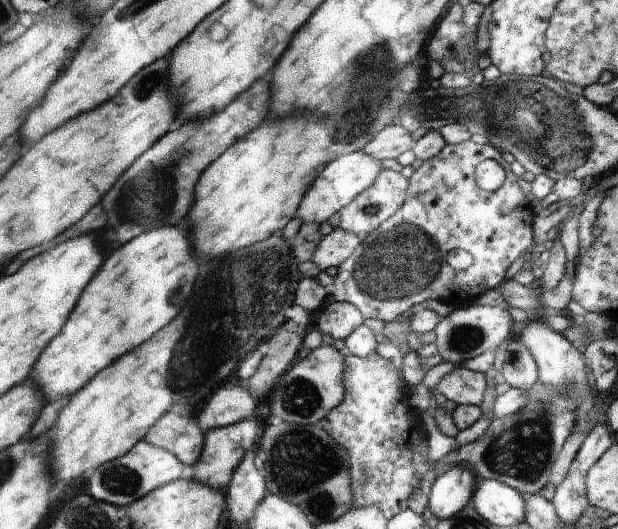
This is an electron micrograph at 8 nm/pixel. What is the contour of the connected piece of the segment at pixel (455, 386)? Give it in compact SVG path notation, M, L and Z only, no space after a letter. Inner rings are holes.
M457 367L436 385L436 389L455 405L481 407L488 391L487 377Z

